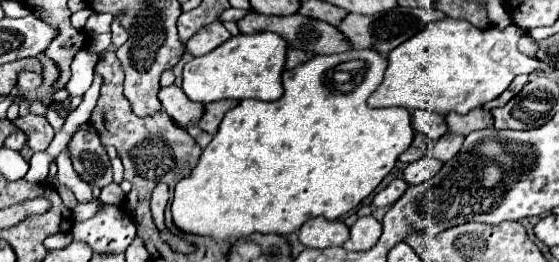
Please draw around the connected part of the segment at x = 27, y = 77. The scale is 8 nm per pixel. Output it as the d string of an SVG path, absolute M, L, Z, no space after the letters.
M21 71L19 79L17 79L19 89L29 91L29 89L37 89L41 85L41 77L37 73L29 73L29 71Z

